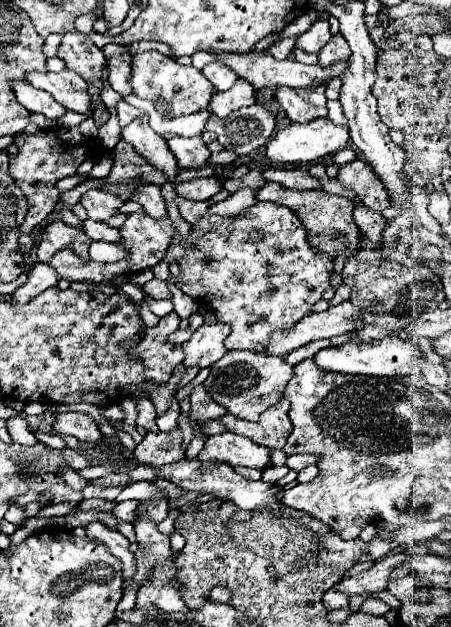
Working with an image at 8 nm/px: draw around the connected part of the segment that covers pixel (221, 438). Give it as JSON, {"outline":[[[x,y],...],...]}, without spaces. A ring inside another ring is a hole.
{"outline":[[[231,432],[209,436],[205,442],[205,448],[197,458],[227,462],[231,466],[249,466],[257,470],[265,470],[271,466],[268,448],[255,444],[245,436],[237,436]]]}

